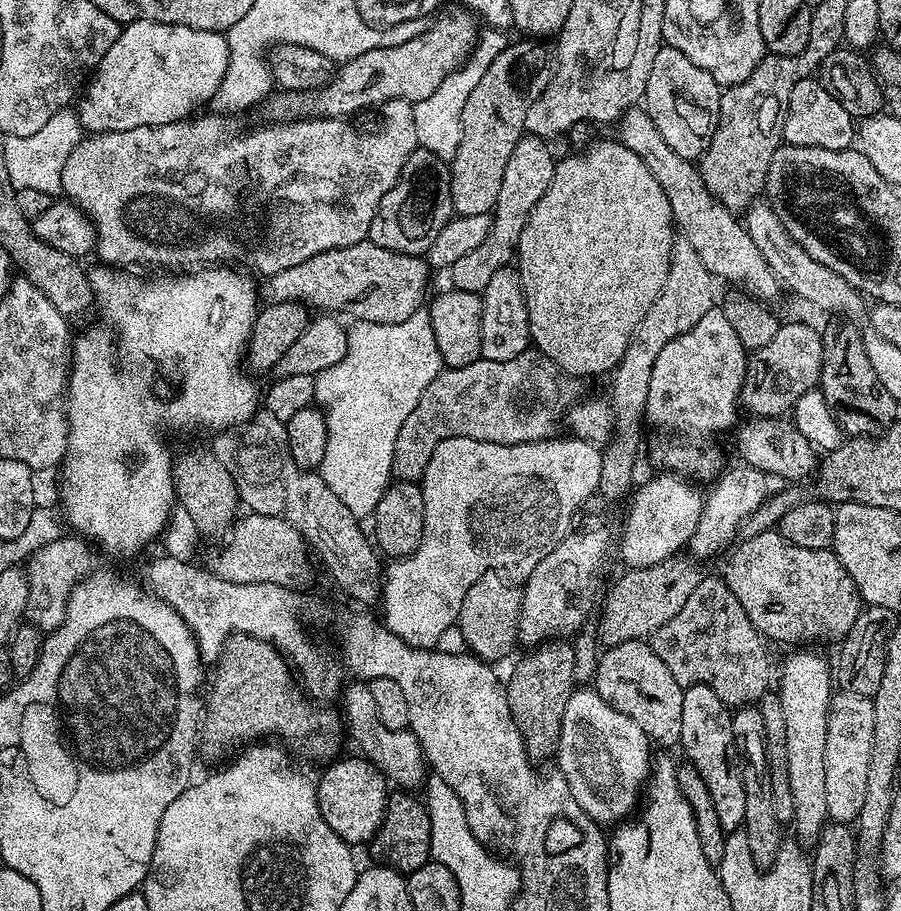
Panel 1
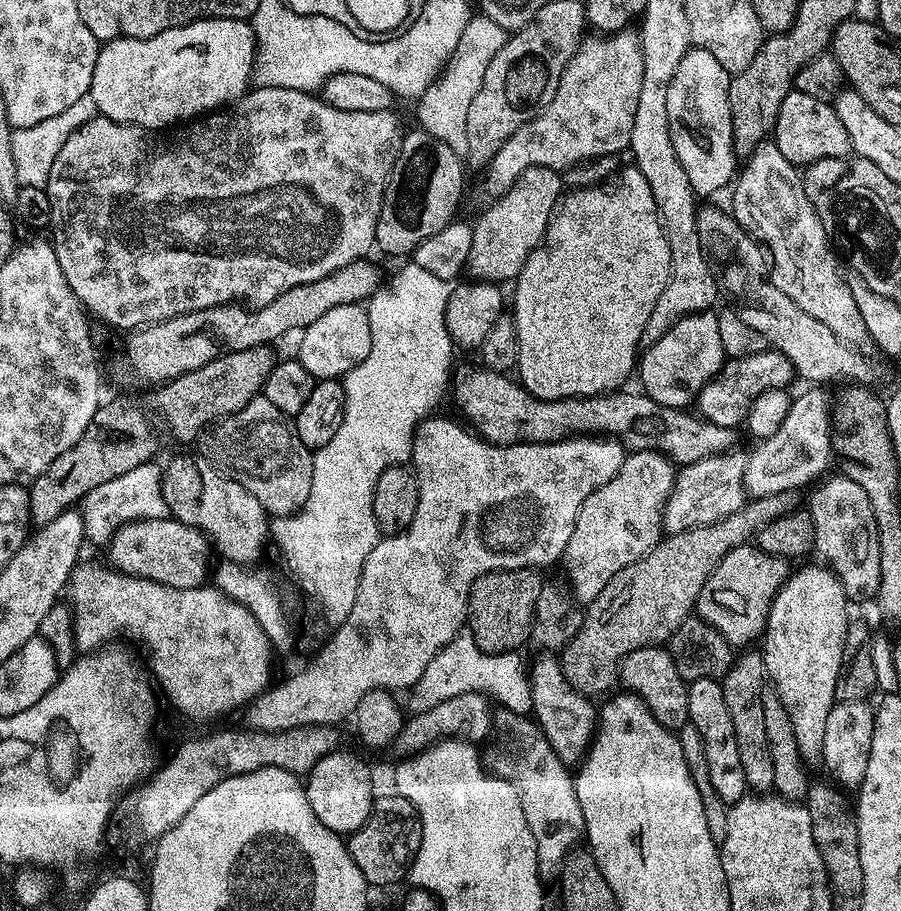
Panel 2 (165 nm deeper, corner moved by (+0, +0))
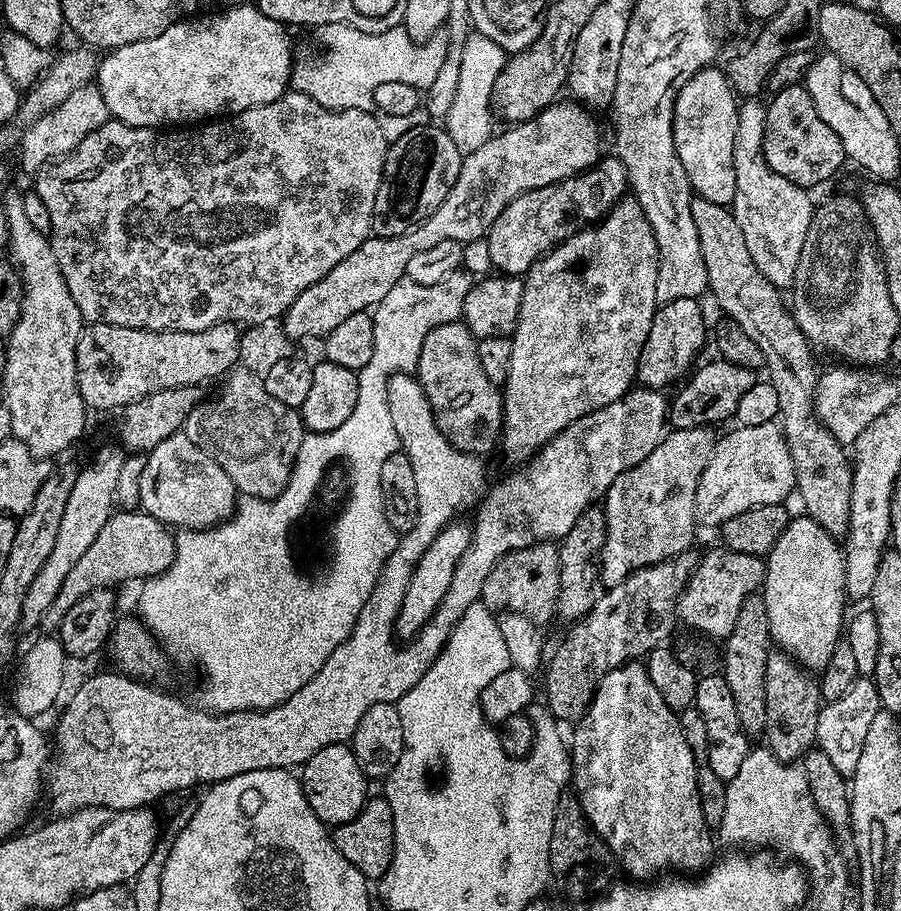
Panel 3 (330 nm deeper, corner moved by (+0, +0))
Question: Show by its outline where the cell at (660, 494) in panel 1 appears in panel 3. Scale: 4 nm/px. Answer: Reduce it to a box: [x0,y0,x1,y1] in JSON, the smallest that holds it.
[696,422,796,526]

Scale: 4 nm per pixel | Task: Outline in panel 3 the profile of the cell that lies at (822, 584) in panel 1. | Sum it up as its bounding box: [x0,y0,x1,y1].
[676,546,765,638]

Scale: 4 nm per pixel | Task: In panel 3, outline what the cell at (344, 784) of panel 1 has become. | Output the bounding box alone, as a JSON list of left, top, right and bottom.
[302,743,369,826]

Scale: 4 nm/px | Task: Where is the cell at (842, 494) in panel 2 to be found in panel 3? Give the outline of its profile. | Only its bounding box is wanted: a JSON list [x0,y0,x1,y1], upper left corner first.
[690,195,852,538]

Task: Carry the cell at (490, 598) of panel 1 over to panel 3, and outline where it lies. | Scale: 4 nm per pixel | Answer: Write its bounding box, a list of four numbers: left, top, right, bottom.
[480,542,560,626]

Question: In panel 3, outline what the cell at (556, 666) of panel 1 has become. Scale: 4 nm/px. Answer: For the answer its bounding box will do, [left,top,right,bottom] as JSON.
[555,506,606,622]

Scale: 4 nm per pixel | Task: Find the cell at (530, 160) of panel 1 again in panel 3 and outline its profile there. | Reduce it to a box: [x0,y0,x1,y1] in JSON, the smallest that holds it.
[488,154,629,277]

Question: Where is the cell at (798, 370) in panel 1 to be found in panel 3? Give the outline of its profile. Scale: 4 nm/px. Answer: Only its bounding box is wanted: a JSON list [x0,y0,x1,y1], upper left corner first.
[670,358,758,429]

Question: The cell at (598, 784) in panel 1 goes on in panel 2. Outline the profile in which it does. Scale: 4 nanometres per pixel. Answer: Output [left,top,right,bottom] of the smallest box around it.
[530,654,598,766]

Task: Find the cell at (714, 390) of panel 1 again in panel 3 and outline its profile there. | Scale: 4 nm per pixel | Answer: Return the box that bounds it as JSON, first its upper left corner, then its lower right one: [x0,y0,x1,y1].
[636,298,704,390]

